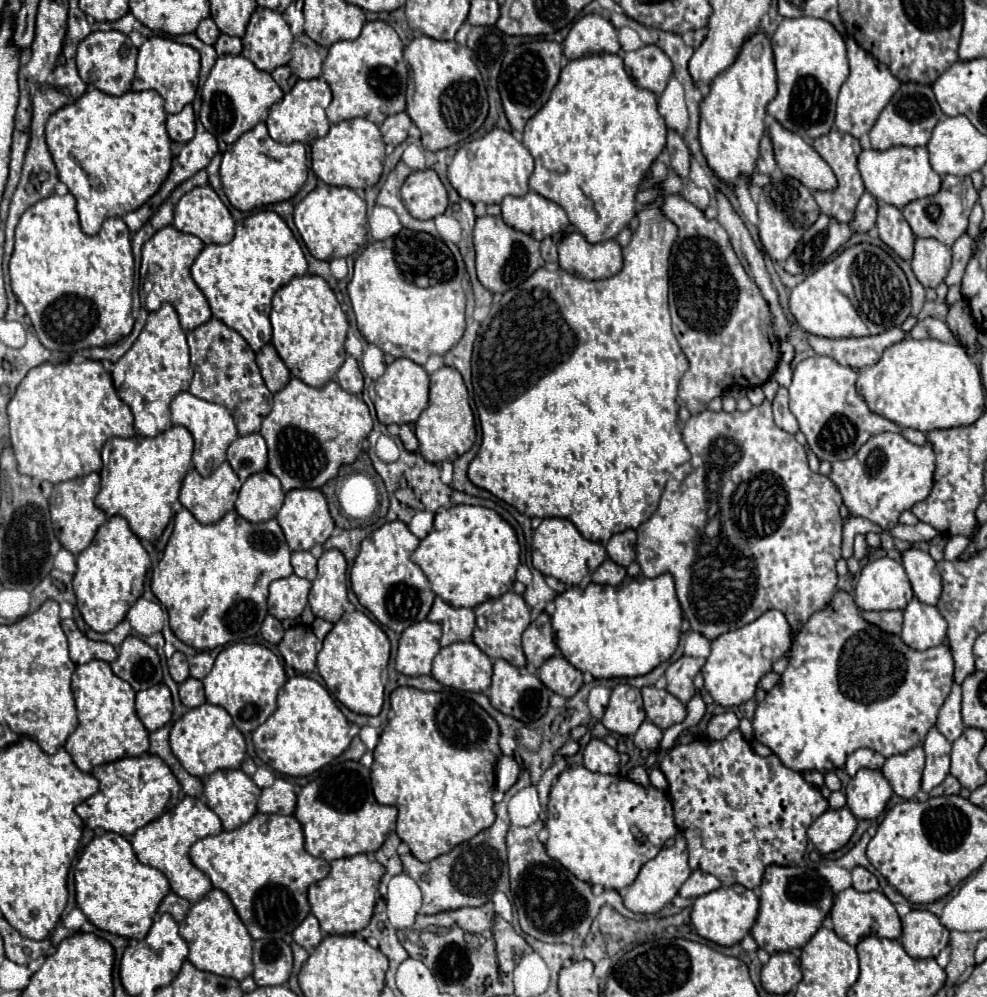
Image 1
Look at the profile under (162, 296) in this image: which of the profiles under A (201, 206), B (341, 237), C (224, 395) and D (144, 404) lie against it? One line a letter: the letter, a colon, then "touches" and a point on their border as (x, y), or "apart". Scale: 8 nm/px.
A: touches (189, 233)
B: apart
C: touches (200, 325)
D: touches (175, 311)

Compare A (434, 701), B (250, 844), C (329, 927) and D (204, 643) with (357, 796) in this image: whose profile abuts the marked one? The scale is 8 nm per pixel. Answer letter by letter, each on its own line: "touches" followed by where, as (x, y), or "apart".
A: touches (382, 803)
B: touches (304, 842)
C: touches (351, 855)
D: apart

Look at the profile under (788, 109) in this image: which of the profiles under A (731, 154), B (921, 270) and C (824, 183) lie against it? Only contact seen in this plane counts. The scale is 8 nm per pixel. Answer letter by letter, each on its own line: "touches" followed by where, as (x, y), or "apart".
A: touches (776, 74)
B: apart
C: touches (793, 131)

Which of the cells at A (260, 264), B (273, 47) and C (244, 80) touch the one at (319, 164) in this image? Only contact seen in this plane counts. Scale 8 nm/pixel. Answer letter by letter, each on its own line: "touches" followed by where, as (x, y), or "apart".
A: apart
B: apart
C: apart

